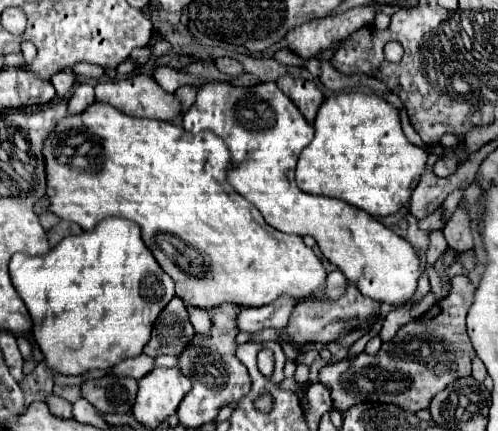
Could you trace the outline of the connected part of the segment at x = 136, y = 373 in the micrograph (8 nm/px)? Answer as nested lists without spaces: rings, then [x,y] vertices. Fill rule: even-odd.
[[[141,353],[139,357],[133,359],[125,359],[123,363],[115,365],[111,369],[113,375],[117,377],[131,377],[131,379],[141,379],[143,375],[147,375],[153,369],[153,357],[147,357],[145,353]]]

